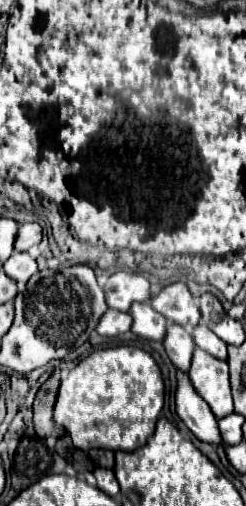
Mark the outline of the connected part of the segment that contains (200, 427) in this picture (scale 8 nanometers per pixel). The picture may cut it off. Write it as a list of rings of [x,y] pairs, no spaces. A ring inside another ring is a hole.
[[[177,369],[175,407],[177,407],[177,415],[193,431],[197,439],[207,441],[207,443],[221,443],[215,415],[211,413],[209,405],[197,395],[195,387],[189,381],[189,375],[179,369]]]

